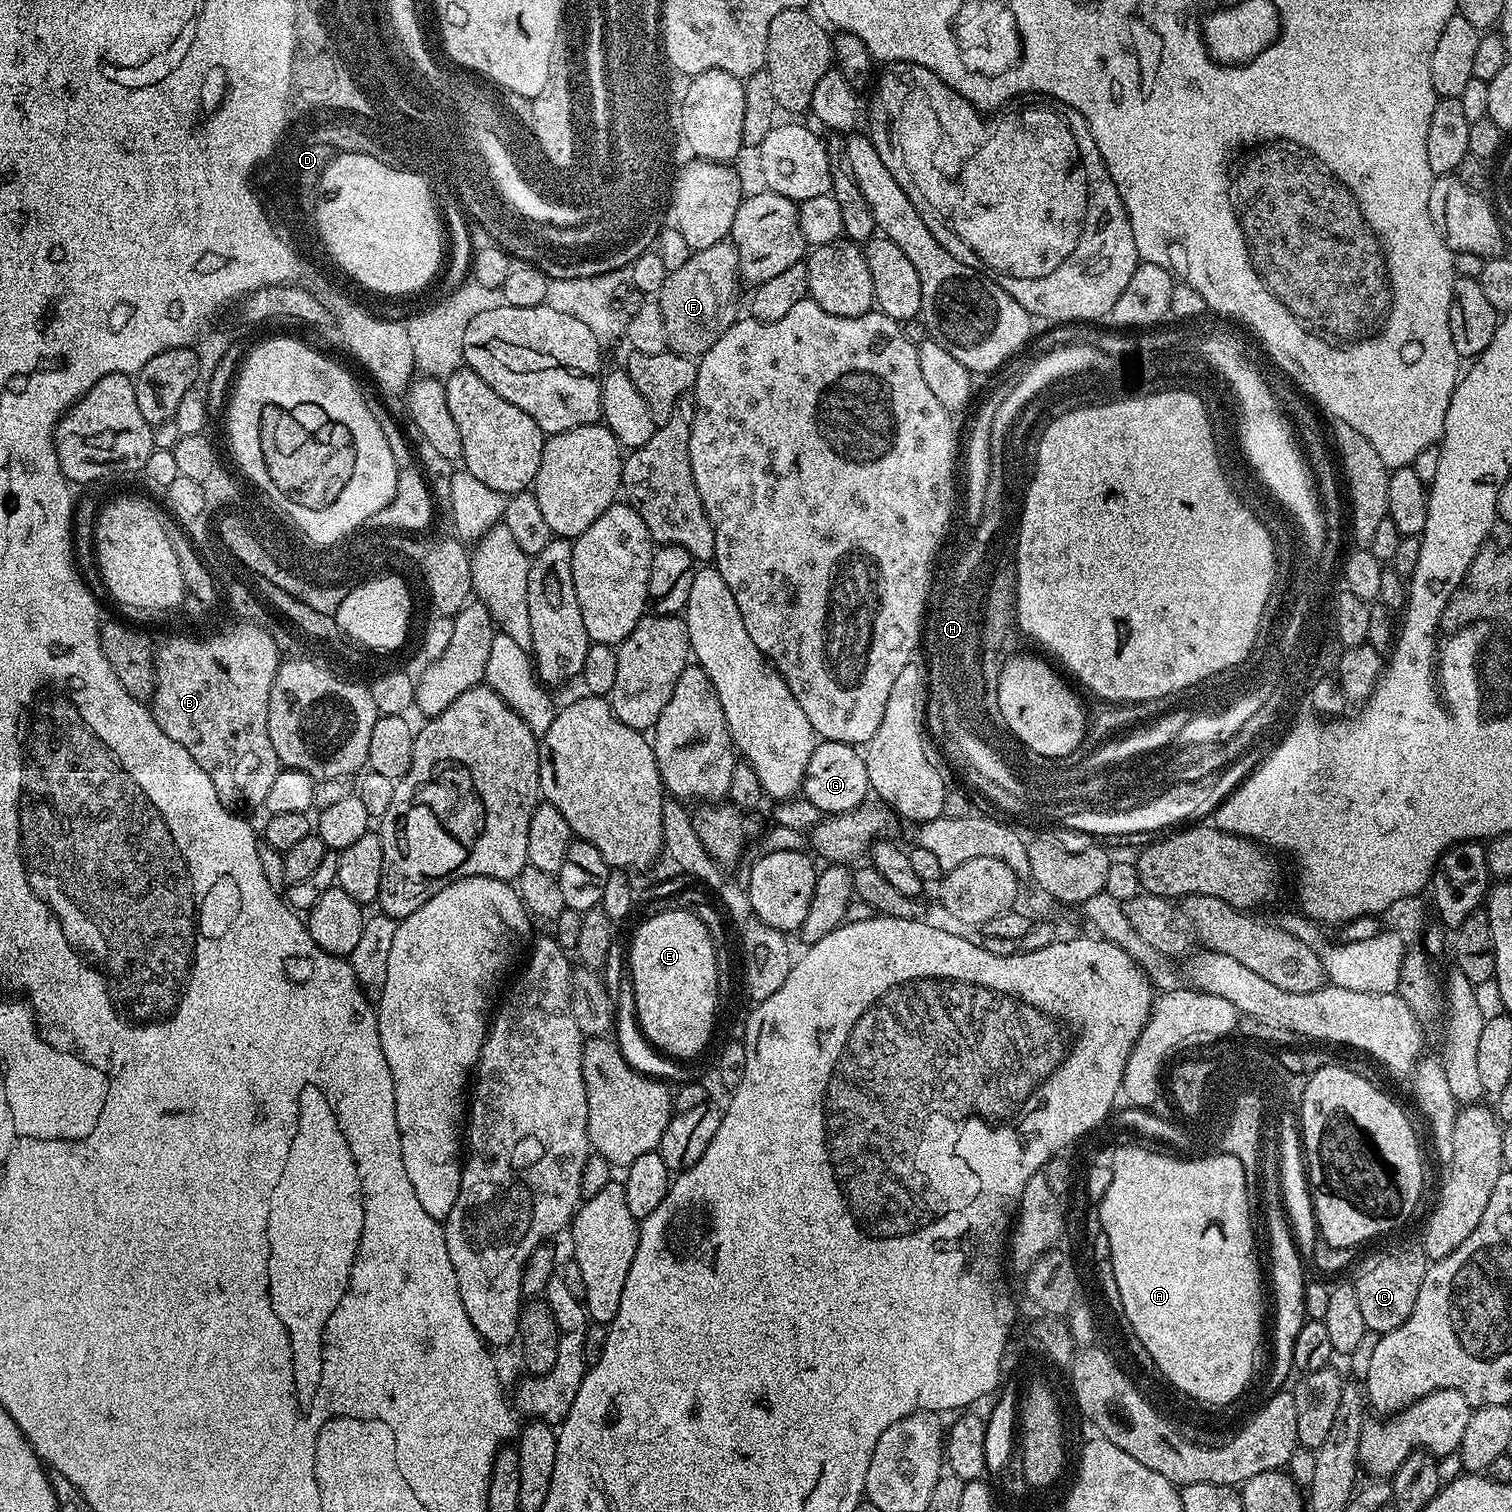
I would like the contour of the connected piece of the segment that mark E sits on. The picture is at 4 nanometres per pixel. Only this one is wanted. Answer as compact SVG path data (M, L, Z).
M665 910L649 915L636 928L632 945L628 948L628 971L633 984L636 1021L645 1038L657 1050L671 1058L696 1056L708 1044L712 1027L716 1024L719 1002L719 970L716 962L718 950L702 922L689 912Z

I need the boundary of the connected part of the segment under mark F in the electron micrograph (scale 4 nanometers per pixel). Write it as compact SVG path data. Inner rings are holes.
M719 240L714 246L706 246L706 250L693 252L683 266L669 272L658 294L662 322L666 322L667 351L689 358L704 356L724 331L736 323L736 295L740 288L740 254L728 240Z

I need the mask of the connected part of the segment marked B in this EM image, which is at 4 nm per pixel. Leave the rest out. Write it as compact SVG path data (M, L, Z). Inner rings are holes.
M239 628L233 635L216 640L190 635L185 641L176 640L167 647L157 647L154 659L156 689L152 691L150 711L158 726L162 726L162 731L174 738L174 742L184 747L190 758L194 758L194 762L206 770L223 804L249 804L259 809L274 778L282 771L274 744L270 742L270 730L264 716L268 684L275 667L271 640L263 632L257 632L256 628Z

